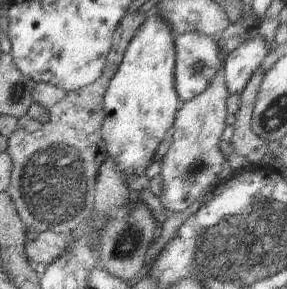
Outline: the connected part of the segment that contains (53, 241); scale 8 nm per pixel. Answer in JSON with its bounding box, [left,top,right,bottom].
[25,232,74,263]

